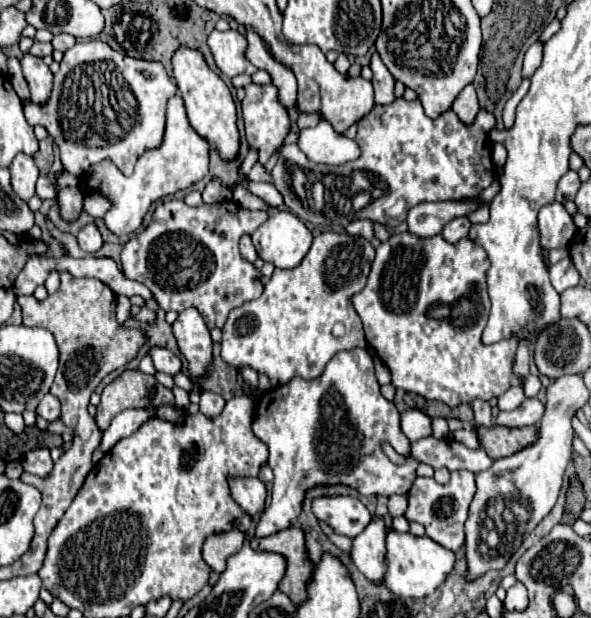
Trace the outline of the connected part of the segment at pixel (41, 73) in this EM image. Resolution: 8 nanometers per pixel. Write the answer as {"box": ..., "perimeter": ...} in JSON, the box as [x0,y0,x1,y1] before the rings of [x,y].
{"box":[20,53,52,103],"perimeter":[[[24,53],[20,59],[24,77],[30,87],[30,95],[34,103],[44,103],[50,97],[50,87],[52,87],[52,71],[48,65],[30,53]]]}

